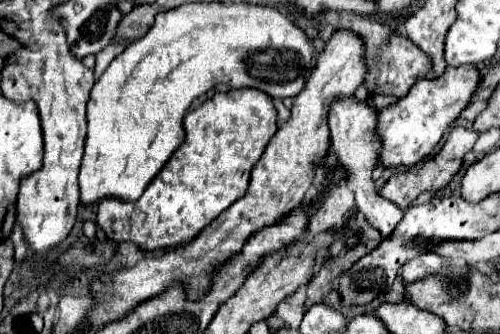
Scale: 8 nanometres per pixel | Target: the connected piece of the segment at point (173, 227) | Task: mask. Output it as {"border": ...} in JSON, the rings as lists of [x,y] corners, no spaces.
{"border":[[[257,88],[217,92],[213,98],[209,98],[183,118],[183,128],[183,144],[171,154],[167,164],[149,182],[139,200],[125,202],[119,198],[105,198],[99,202],[97,224],[103,228],[107,238],[113,238],[117,242],[135,242],[147,252],[167,246],[179,246],[193,240],[207,224],[211,224],[225,208],[229,208],[247,192],[251,170],[265,152],[269,138],[273,138],[273,134],[277,132],[277,110],[273,98]]]}

